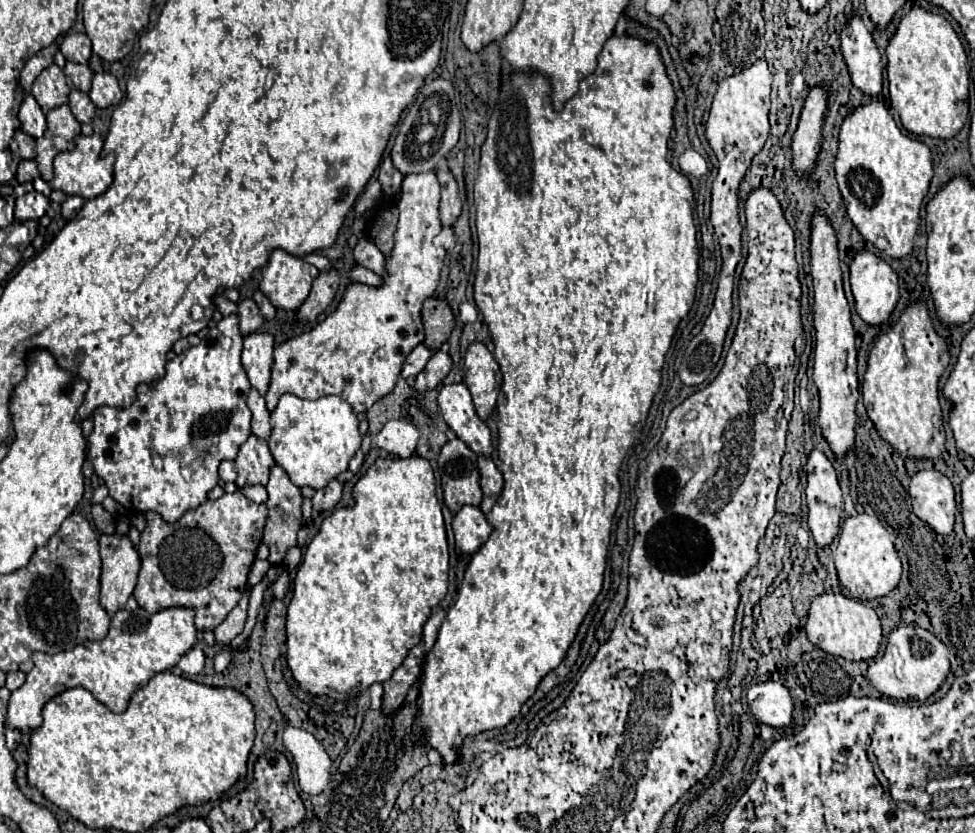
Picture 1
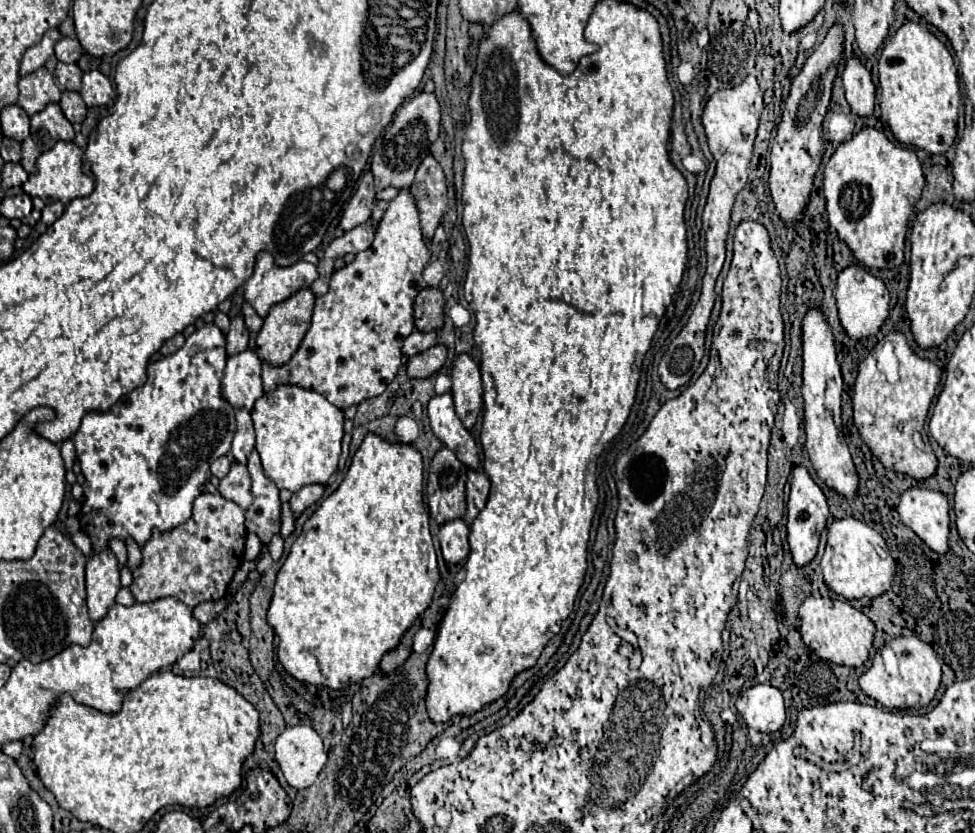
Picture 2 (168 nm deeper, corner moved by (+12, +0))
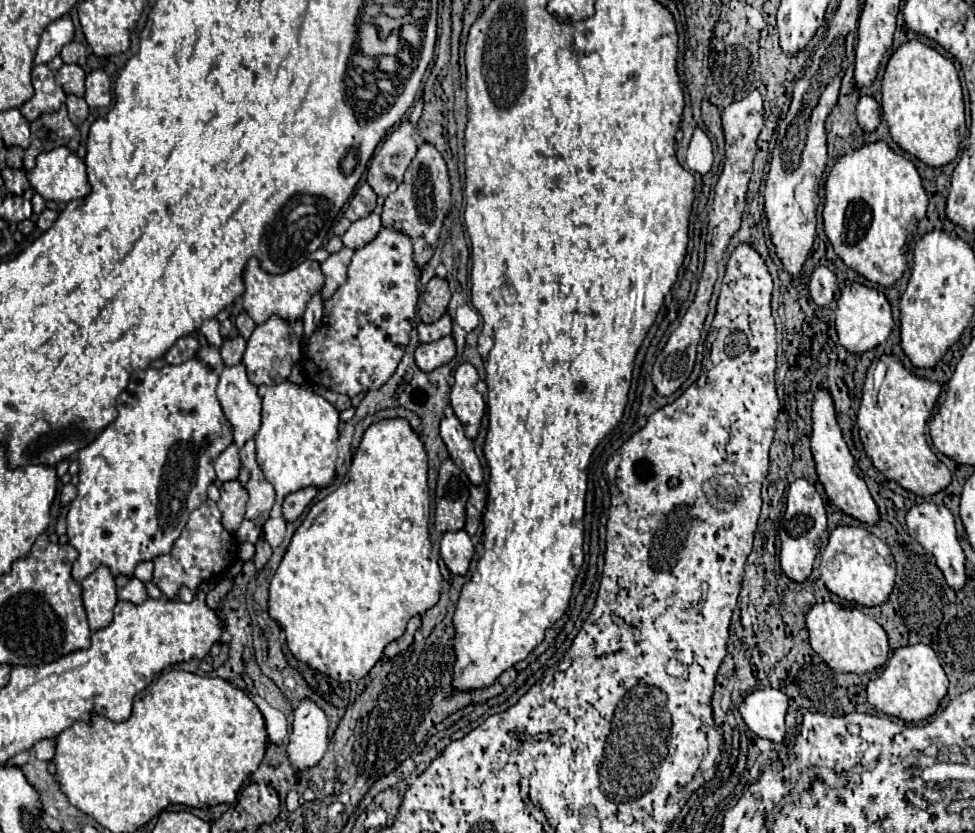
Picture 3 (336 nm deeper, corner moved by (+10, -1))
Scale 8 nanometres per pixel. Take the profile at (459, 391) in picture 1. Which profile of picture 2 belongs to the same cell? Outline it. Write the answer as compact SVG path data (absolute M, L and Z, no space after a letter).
M451 393L435 395L429 401L427 415L431 419L431 429L433 429L435 437L445 447L449 447L469 469L477 469L479 467L477 443L471 437L471 433L463 427L461 419L457 417Z

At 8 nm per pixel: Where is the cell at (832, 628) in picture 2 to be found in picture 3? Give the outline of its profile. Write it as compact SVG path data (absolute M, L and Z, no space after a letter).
M833 602L815 604L807 614L807 630L813 650L835 672L869 674L885 664L889 656L889 640L885 630L871 616L863 614L857 608L843 608Z

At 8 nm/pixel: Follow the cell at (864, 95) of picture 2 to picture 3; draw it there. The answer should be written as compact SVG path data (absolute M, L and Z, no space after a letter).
M863 96L857 104L857 122L863 128L863 132L873 132L881 122L881 110L879 104L871 96Z

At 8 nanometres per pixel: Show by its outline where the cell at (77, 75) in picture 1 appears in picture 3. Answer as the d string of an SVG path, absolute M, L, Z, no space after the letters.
M63 64L57 70L57 78L65 90L65 94L83 96L85 94L85 72L77 64Z

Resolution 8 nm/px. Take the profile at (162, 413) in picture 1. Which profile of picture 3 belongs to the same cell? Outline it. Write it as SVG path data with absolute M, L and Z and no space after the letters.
M207 344L179 366L163 366L161 370L147 368L131 374L127 388L117 398L117 420L77 454L77 498L69 504L67 512L67 538L79 554L71 570L75 582L87 578L101 564L105 564L113 576L125 574L133 578L139 562L155 560L171 550L189 514L207 500L207 488L215 482L213 460L233 442L233 428L215 396L223 368L219 348Z

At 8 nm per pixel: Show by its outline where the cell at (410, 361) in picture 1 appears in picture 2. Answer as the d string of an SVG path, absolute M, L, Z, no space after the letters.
M413 331L405 341L403 341L403 355L407 359L411 359L417 353L427 351L429 347L435 345L435 333L421 333L421 331Z

